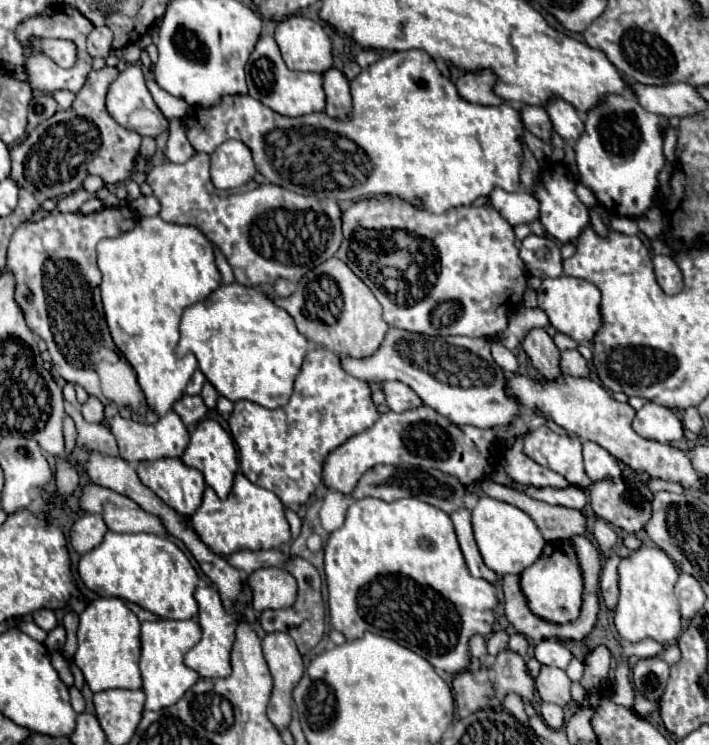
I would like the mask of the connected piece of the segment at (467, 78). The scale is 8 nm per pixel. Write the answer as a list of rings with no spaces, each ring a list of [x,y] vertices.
[[[490,70],[484,72],[466,72],[456,80],[460,98],[480,106],[500,106],[502,98],[492,92],[496,76]]]

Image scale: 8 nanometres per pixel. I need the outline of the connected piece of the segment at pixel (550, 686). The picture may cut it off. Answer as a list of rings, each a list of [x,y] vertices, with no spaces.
[[[542,666],[540,674],[536,676],[536,690],[542,698],[542,702],[554,702],[558,706],[570,704],[570,678],[566,676],[564,670],[552,668],[552,666]]]

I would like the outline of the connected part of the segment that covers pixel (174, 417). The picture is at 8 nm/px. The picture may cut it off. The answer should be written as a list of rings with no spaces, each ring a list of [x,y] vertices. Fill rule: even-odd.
[[[170,410],[166,416],[162,416],[156,424],[140,424],[134,420],[124,420],[122,416],[114,416],[114,418],[110,418],[110,430],[118,440],[120,456],[126,462],[158,460],[158,458],[166,458],[166,456],[182,456],[188,442],[190,442],[188,430],[174,410]]]

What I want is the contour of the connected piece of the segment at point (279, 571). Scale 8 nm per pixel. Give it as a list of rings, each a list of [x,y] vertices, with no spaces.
[[[260,568],[248,576],[248,584],[254,592],[252,604],[260,612],[290,608],[298,596],[296,580],[284,568]]]

